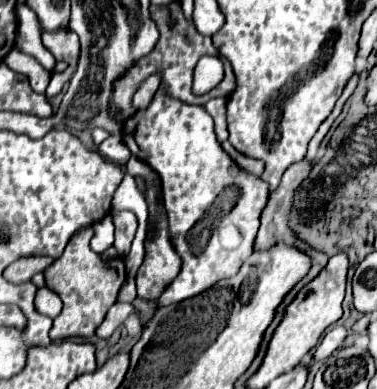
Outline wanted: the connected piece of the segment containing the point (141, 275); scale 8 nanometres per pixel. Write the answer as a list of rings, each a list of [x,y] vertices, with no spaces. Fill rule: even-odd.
[[[130,158],[128,162],[128,174],[134,176],[134,178],[142,178],[144,184],[146,184],[146,202],[148,202],[148,230],[152,230],[146,240],[144,240],[144,248],[146,248],[146,254],[144,254],[144,262],[142,266],[138,268],[138,274],[136,274],[136,286],[138,286],[138,294],[140,298],[156,298],[160,296],[160,292],[164,292],[164,288],[174,280],[174,276],[180,272],[180,256],[178,252],[174,250],[174,244],[170,242],[170,234],[168,234],[168,218],[166,218],[166,210],[164,210],[164,204],[160,202],[160,196],[162,196],[162,190],[160,190],[160,182],[158,182],[158,174],[142,160],[138,158]]]

